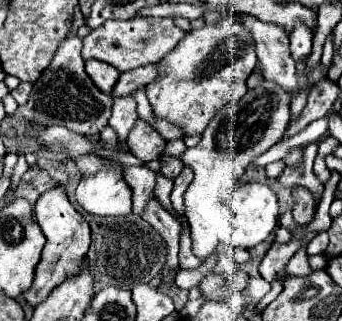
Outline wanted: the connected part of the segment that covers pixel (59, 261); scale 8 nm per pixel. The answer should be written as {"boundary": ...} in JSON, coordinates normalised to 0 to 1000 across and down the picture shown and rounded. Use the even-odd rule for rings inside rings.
{"boundary":[[[161,576],[161,583],[149,583],[149,595],[132,595],[114,607],[114,620],[102,632],[102,676],[137,738],[137,757],[132,757],[132,776],[120,794],[120,819],[102,838],[102,875],[96,875],[91,900],[79,913],[67,913],[91,950],[114,950],[126,931],[137,931],[149,900],[167,894],[202,850],[231,844],[237,813],[243,813],[249,788],[260,782],[260,757],[266,757],[260,695],[249,688],[249,676],[231,657],[219,657],[208,626],[196,620],[196,595],[184,576]]]}

